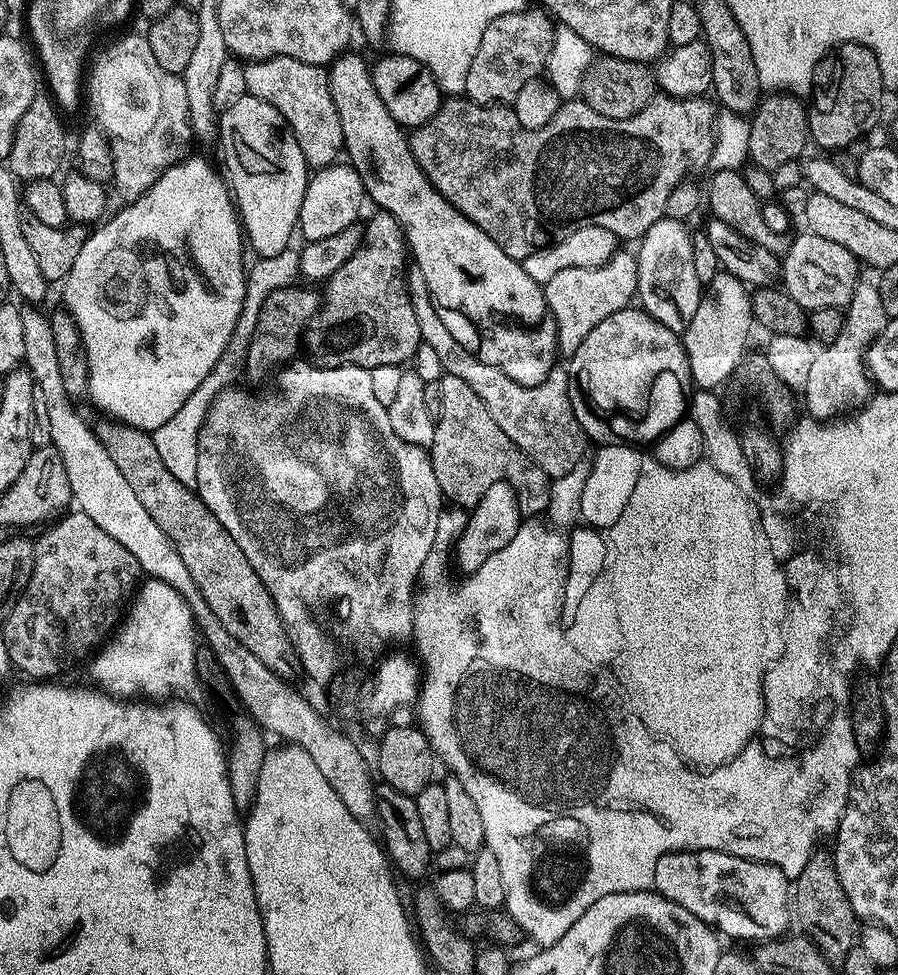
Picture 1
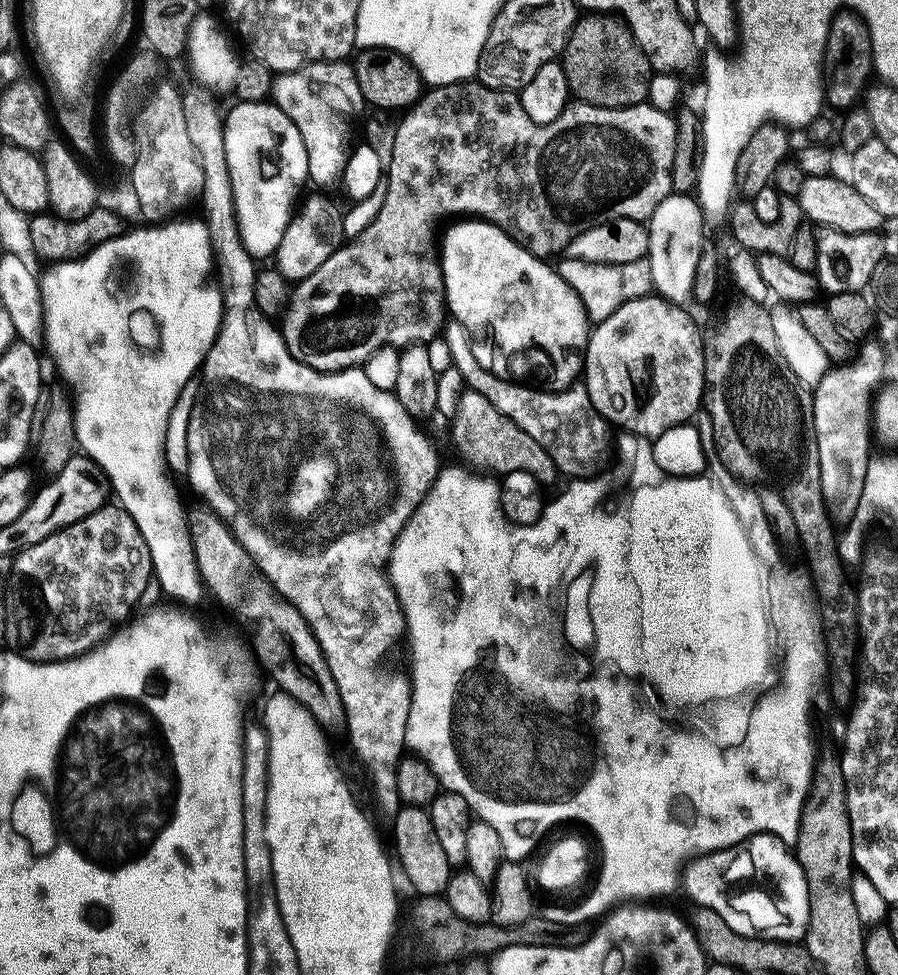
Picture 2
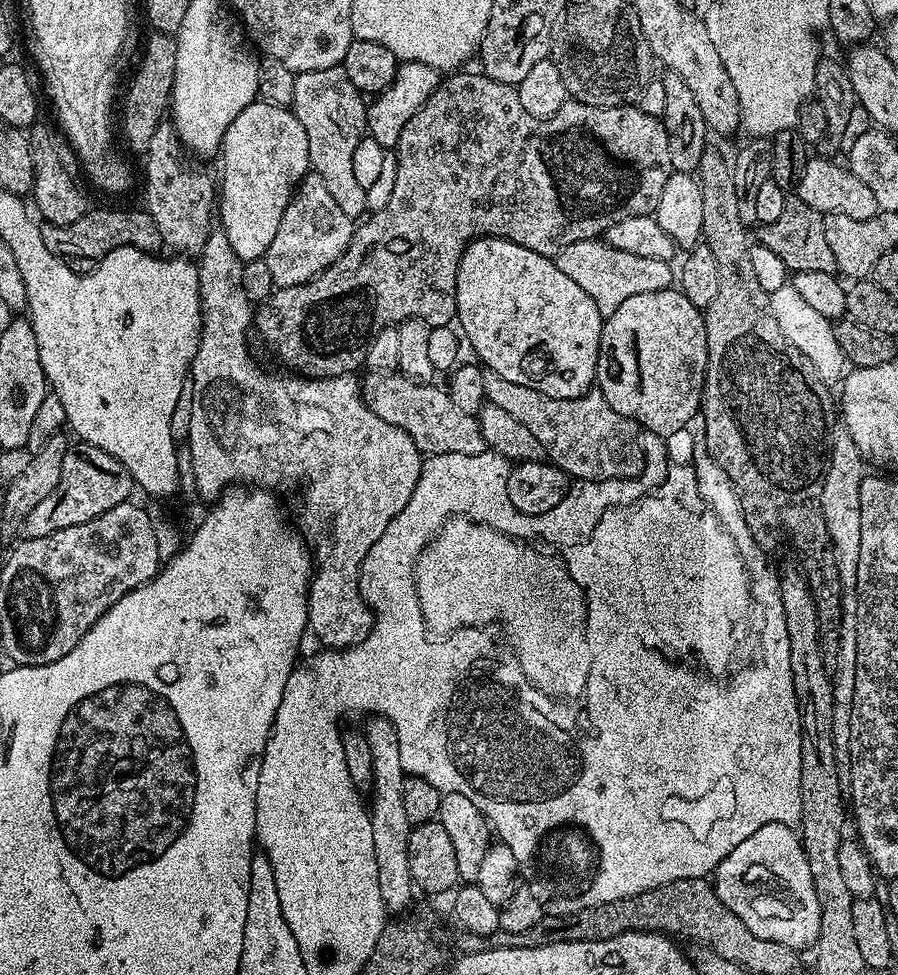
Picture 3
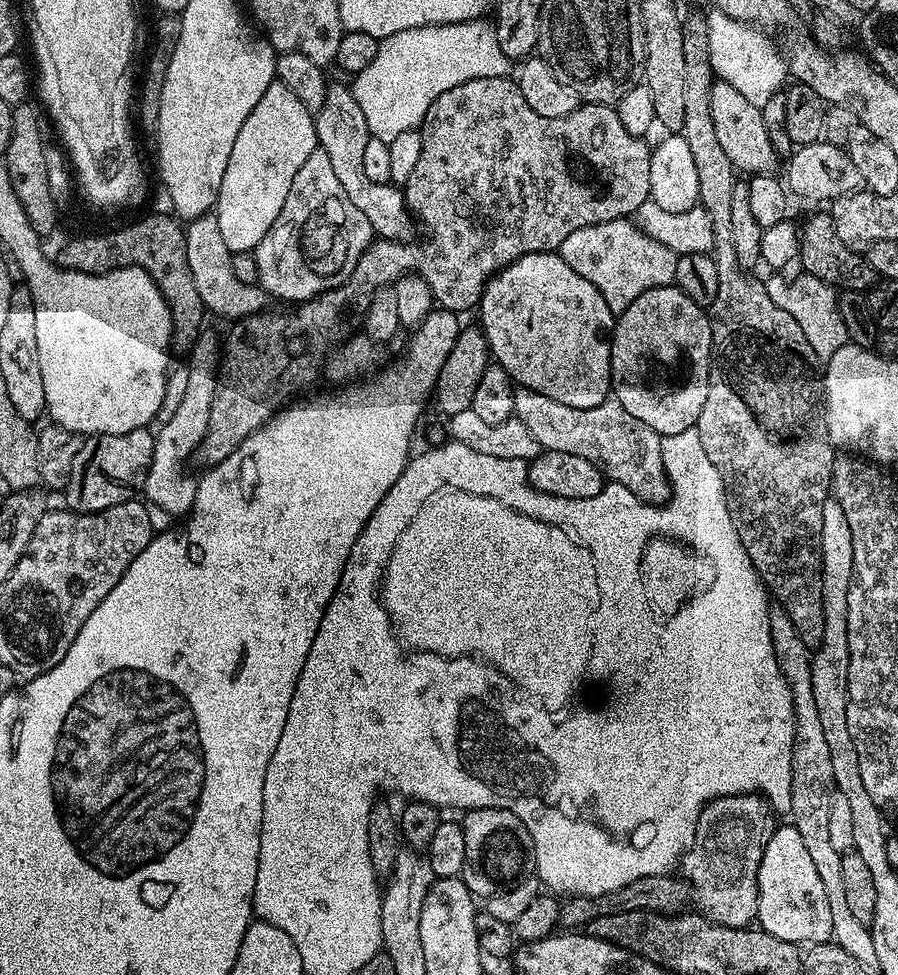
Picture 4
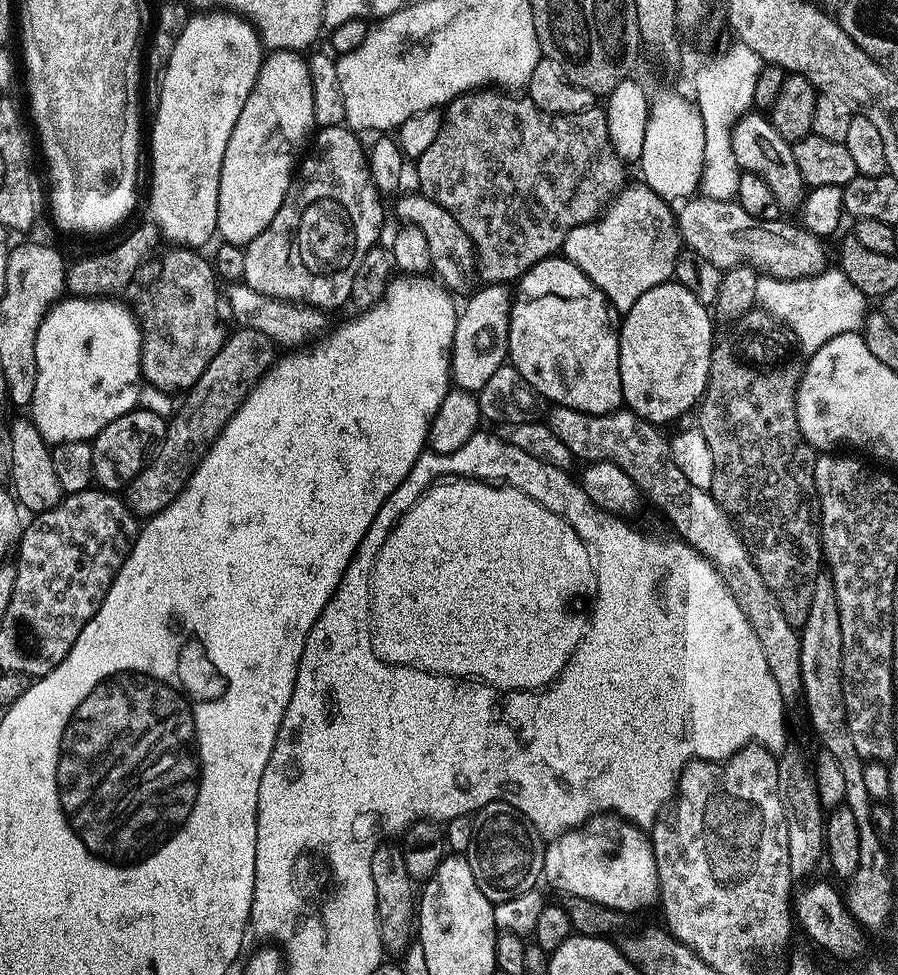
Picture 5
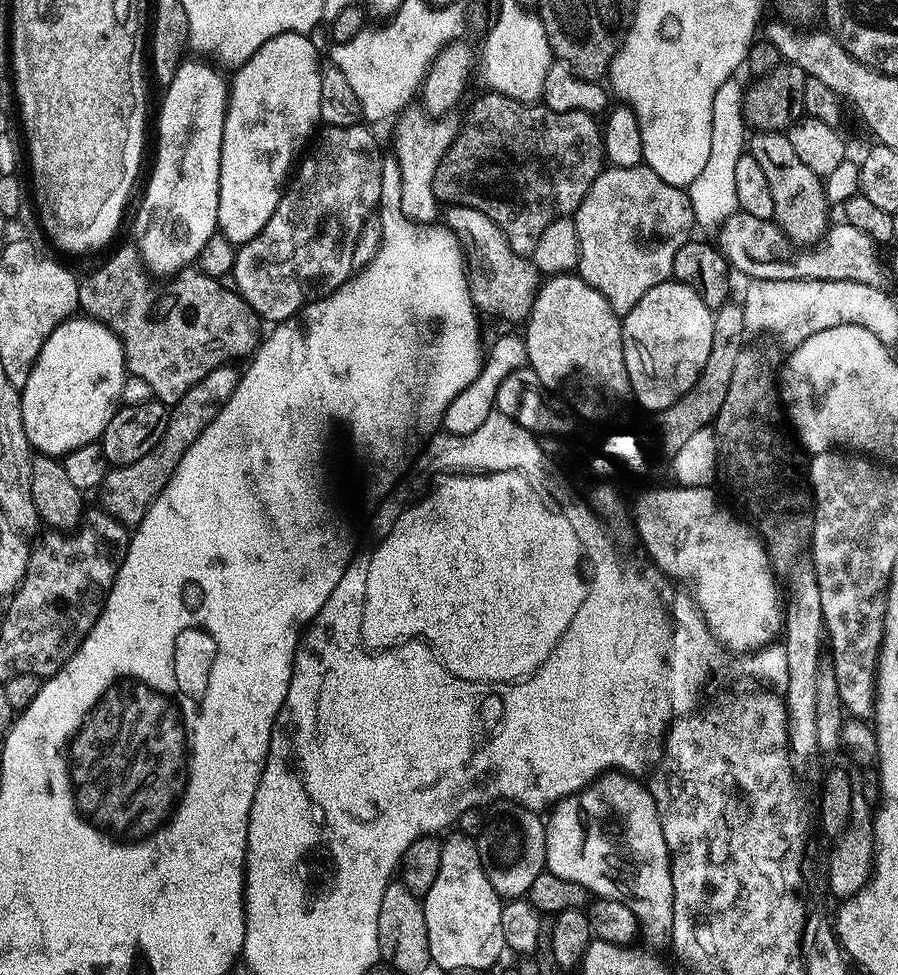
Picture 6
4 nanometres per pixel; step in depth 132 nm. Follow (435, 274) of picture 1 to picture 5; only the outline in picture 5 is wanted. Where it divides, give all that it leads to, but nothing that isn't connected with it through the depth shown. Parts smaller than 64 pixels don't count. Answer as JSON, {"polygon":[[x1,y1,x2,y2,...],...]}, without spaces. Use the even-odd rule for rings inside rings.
{"polygon":[[549,258,538,262,528,272,520,277,514,288,515,295,511,297,512,308,509,311,509,338,508,338,508,357,516,373,520,375,521,381,525,385,528,384,540,396,552,400,553,405,569,408,570,410,578,410,586,414,606,414,607,412,615,412,624,404,624,395,622,394,622,378,620,377,620,333,617,325,612,325,612,316,614,317,614,309,608,303,607,298,602,294,602,290,598,290,598,286,594,286,594,282,590,282,590,278,586,278,586,274,582,274,582,270,578,270,578,266,574,266,569,260,563,258]]}

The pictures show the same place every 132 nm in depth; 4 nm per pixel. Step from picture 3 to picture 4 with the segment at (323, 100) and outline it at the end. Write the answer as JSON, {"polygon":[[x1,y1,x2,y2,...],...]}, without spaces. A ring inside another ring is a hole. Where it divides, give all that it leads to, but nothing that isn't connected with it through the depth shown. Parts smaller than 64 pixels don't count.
{"polygon":[[333,83,326,94,326,102,322,102,322,110,315,113,316,142,318,147,326,150,330,162,334,166,334,174,338,182,342,182,342,190,362,214,366,214,366,222,370,222,373,233,377,237,385,236,388,242,408,242,412,236,413,213,410,211,408,201,399,187,391,183,379,185,370,182,363,170,363,155,369,140,366,118,354,102,351,87]]}

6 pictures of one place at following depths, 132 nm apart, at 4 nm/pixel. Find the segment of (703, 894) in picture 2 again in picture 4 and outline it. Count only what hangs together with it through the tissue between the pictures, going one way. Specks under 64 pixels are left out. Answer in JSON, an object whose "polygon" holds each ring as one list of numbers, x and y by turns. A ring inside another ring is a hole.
{"polygon":[[777,827,776,831,772,833,770,842,764,848,758,870,758,910,756,914,759,927,774,938,782,938,782,942,826,944,832,940,830,902,826,899,822,878,818,878,818,870,814,870,814,862,810,859,810,854,806,854,806,846,802,843,802,837,796,828]]}

